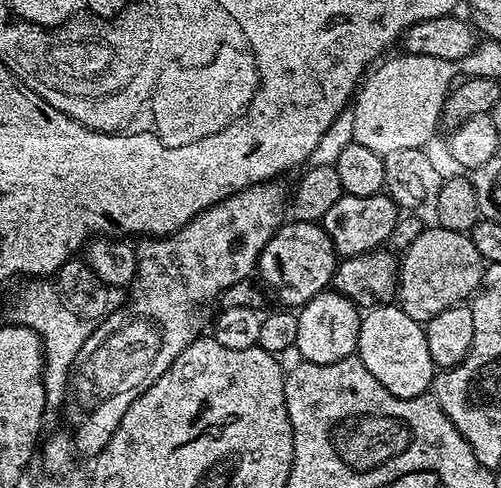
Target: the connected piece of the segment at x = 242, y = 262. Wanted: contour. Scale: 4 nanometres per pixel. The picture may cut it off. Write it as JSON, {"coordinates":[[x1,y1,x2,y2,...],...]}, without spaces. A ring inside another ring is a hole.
{"coordinates":[[283,181,259,182,248,186,242,192,206,208,190,224,178,228,178,232,164,238,145,237,135,243,136,278,132,281,130,293,124,305,111,311,105,322,96,322,91,336,82,344,72,365,68,380,68,392,62,407,63,417,72,425,70,437,81,455,95,456,110,444,110,436,122,424,126,408,174,364,180,353,201,337,200,306,215,303,224,290,244,279,251,279,257,273,262,248,270,244,273,236,286,222,286,207,290,194,284,191]]}

